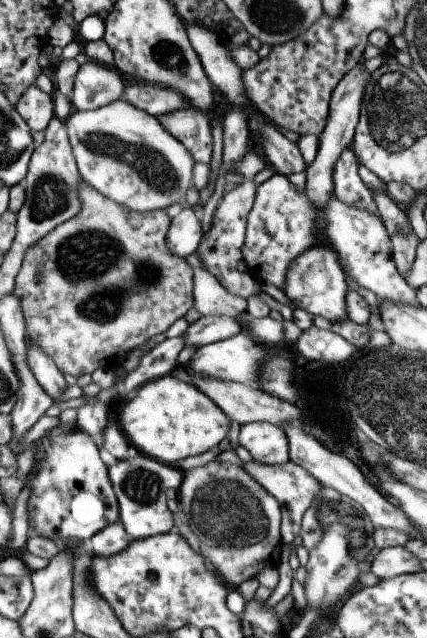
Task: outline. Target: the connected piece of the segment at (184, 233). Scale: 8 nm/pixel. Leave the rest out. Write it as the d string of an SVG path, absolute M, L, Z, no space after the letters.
M186 206L179 215L172 218L169 233L167 233L167 245L177 257L185 259L197 252L203 237L200 213Z

